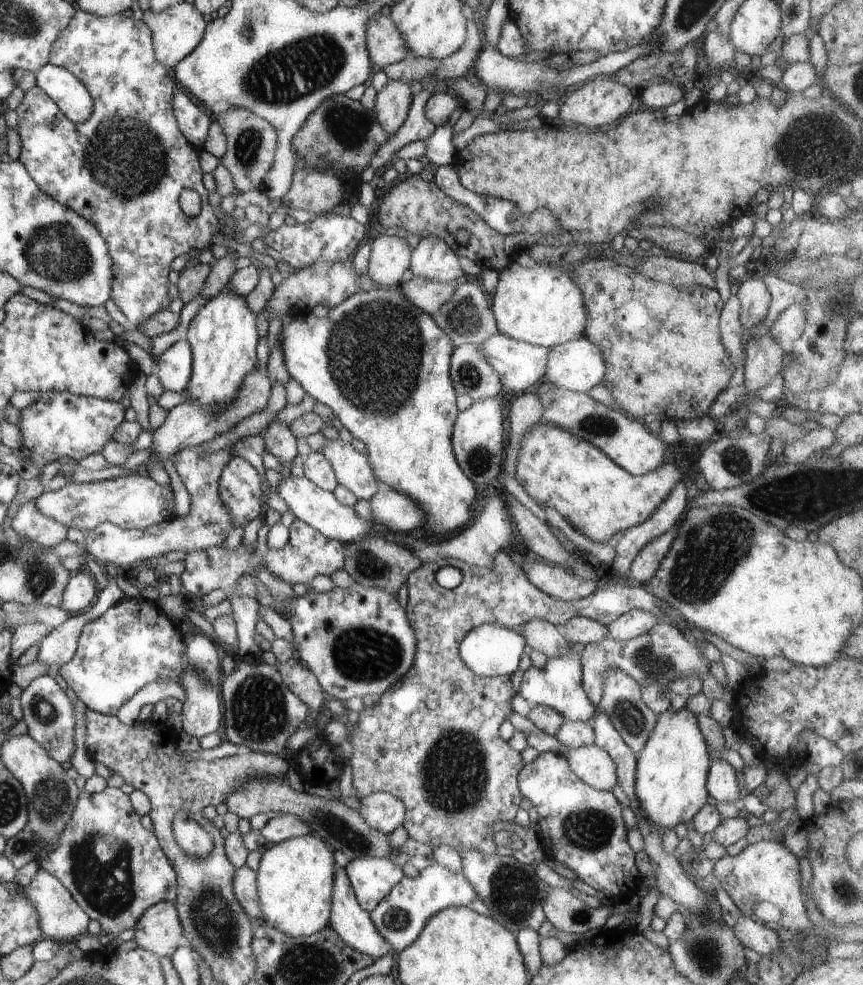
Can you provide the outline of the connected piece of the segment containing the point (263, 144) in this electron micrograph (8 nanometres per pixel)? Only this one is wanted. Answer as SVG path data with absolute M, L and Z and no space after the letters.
M228 108L226 112L216 114L215 117L227 139L228 152L222 158L222 164L232 175L236 192L245 193L262 188L264 178L272 168L278 148L278 134L274 126L268 120L244 108Z

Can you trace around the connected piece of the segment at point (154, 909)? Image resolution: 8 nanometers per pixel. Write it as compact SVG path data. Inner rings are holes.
M158 902L148 908L134 931L134 940L140 949L152 952L159 958L172 956L183 936L175 902Z

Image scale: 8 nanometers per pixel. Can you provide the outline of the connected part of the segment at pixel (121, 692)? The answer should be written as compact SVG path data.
M127 598L84 626L74 659L60 665L58 672L87 709L116 716L130 698L152 682L174 680L182 686L184 650L178 624L154 601Z

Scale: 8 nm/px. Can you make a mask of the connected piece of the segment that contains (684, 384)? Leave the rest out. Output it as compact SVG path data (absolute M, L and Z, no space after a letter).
M609 256L588 259L575 264L575 268L570 270L570 276L574 278L574 282L578 284L578 288L582 290L582 294L586 298L586 312L588 312L588 316L586 316L584 335L592 344L596 344L604 354L606 375L601 384L610 390L617 407L634 420L642 420L644 416L653 414L661 416L668 421L691 420L694 422L694 420L702 419L706 416L719 394L729 388L731 377L735 372L735 365L730 360L730 354L728 354L728 350L720 342L719 321L725 302L722 301L717 290L701 285L671 286L670 284L660 284L660 282L650 280L650 278L646 278L640 272L636 272L635 268L614 262Z

